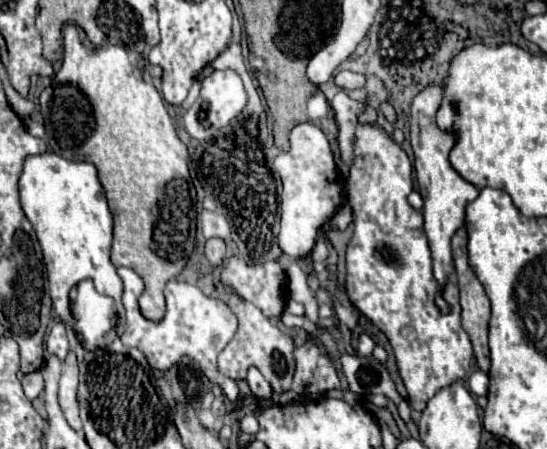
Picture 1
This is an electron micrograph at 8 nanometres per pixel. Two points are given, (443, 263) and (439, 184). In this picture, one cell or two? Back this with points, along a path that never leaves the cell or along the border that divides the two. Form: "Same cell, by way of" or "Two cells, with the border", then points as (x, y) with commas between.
Same cell, by way of (434, 218)

